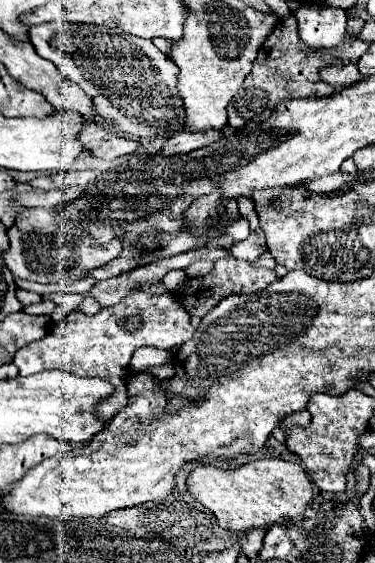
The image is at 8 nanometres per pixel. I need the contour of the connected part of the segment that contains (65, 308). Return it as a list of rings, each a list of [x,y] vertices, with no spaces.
[[[47,294],[43,298],[51,298],[55,304],[57,304],[57,310],[53,314],[53,322],[55,324],[63,324],[65,316],[71,314],[73,310],[77,310],[77,306],[81,304],[83,300],[83,294]]]

